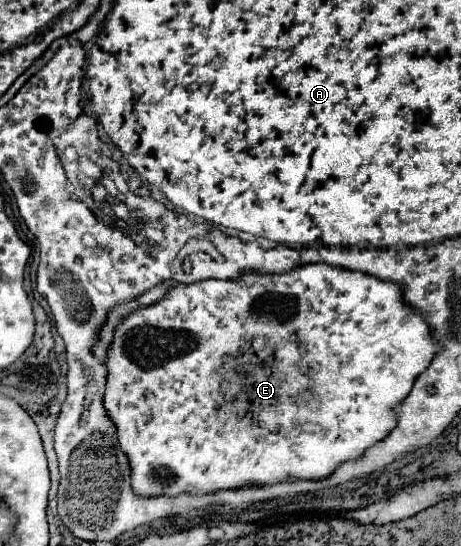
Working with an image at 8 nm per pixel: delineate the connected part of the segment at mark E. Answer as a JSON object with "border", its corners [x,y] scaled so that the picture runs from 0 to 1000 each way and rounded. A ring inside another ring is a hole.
{"border":[[[688,480],[640,487],[631,502],[527,502],[518,516],[436,513],[388,520],[371,527],[354,549],[328,560],[310,560],[267,582],[267,590],[245,608],[245,626],[223,663],[232,674],[223,747],[232,766],[241,766],[241,773],[249,777],[258,821],[275,832],[284,853],[284,890],[293,905],[310,905],[310,912],[380,912],[388,905],[440,908],[475,897],[518,897],[531,890],[592,890],[644,879],[709,879],[718,875],[718,868],[731,864],[740,850],[783,839],[809,813],[839,802],[839,795],[848,795],[848,788],[861,780],[857,747],[874,729],[883,729],[900,692],[918,685],[918,678],[926,678],[935,656],[944,656],[944,645],[952,645],[952,626],[944,626],[918,571],[887,564],[879,553],[852,549],[844,553],[844,560],[835,560],[839,542],[861,542],[870,531],[870,524],[852,527],[852,516],[831,516],[787,498]],[[638,612],[644,612],[644,623],[627,630],[623,619],[638,617]]]}

